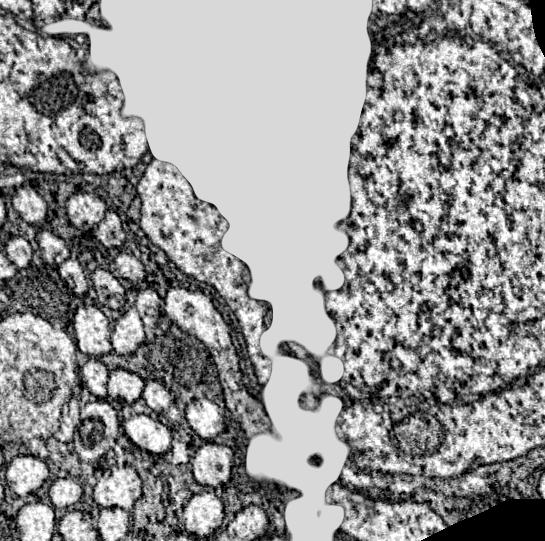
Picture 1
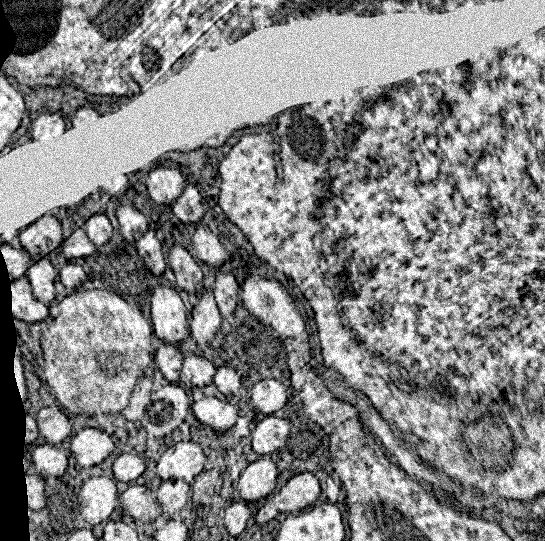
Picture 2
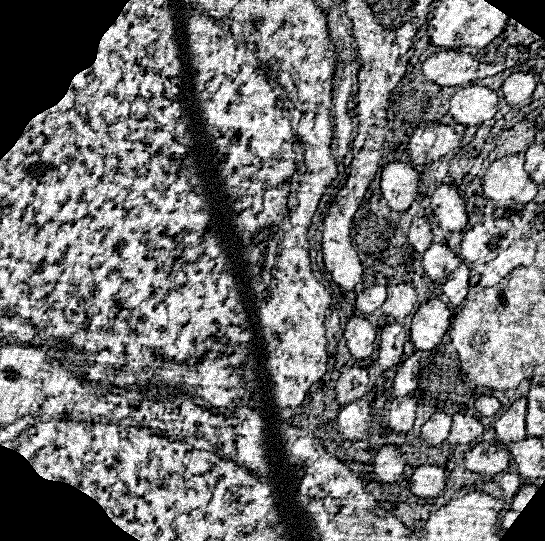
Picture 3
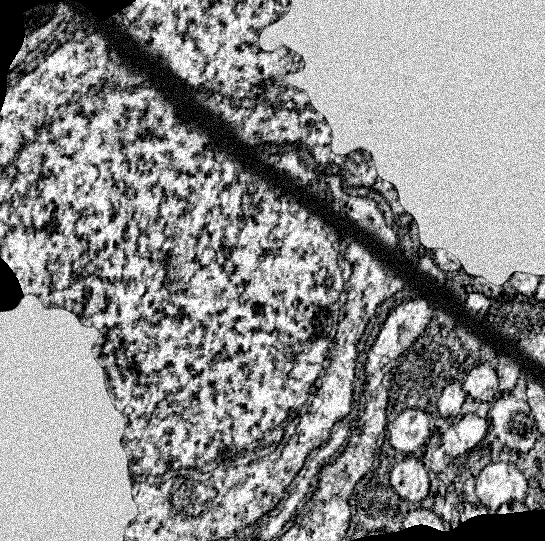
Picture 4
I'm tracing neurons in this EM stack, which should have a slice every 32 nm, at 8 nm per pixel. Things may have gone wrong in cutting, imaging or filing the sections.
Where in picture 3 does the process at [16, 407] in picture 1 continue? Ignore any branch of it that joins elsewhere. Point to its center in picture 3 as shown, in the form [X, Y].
[523, 325]

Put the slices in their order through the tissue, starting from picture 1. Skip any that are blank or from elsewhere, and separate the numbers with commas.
1, 2, 4, 3

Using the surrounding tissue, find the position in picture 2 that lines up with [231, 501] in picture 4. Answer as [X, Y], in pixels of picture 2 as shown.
[449, 445]

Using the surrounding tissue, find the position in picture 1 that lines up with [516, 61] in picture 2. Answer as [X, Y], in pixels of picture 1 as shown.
[429, 68]

